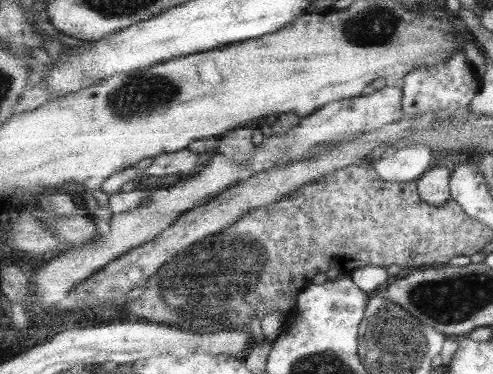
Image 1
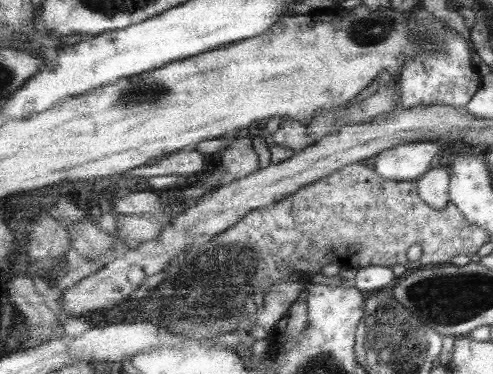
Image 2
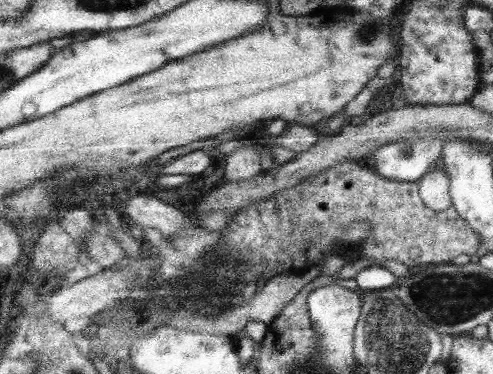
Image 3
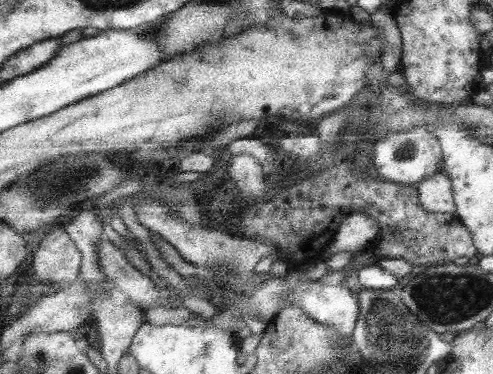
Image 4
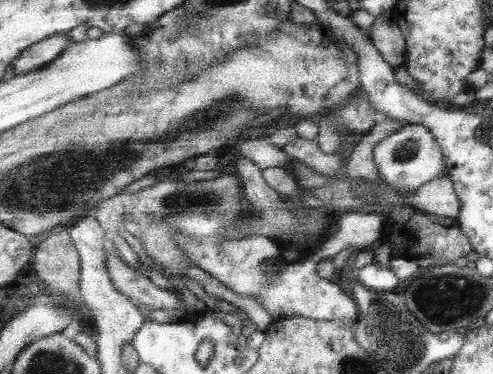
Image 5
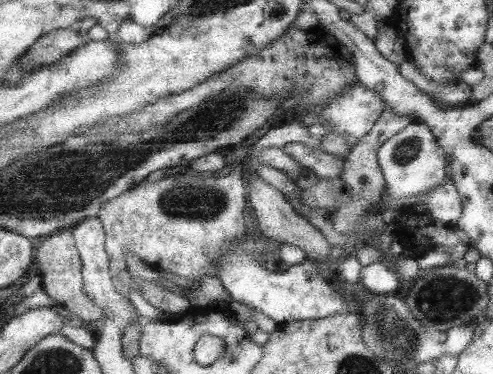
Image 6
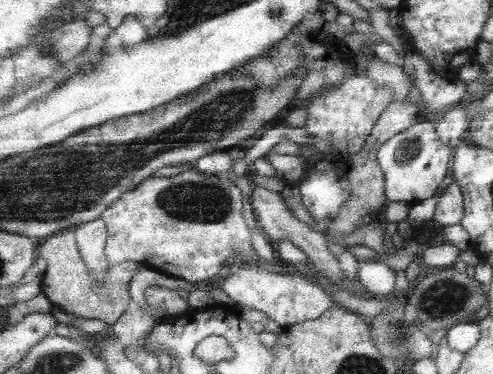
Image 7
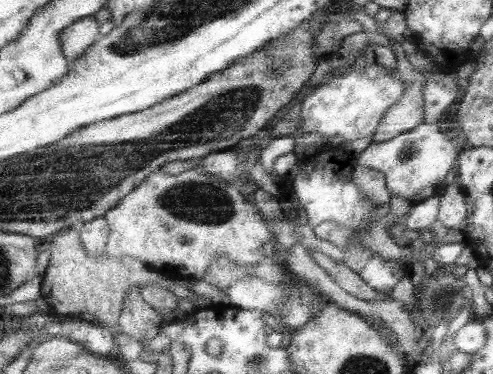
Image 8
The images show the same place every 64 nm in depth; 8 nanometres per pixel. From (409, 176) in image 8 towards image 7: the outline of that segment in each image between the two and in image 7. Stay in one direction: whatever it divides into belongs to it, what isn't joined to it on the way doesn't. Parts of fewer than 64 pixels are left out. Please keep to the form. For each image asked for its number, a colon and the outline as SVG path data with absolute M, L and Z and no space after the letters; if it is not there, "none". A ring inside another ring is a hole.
7: M421 122L387 140L377 150L377 154L373 154L373 160L385 172L389 202L403 200L407 204L417 204L439 194L437 190L443 184L455 160L455 148L441 142L435 122Z

